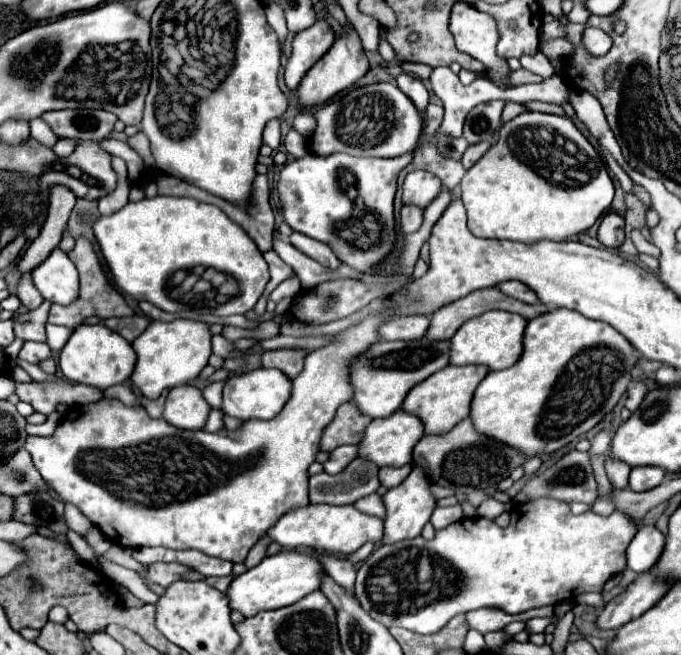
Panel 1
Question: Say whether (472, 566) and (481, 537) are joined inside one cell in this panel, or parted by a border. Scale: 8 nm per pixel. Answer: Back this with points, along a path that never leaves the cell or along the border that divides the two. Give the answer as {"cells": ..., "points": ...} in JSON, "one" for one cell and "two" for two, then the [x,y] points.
{"cells":"one","points":[[478,552]]}

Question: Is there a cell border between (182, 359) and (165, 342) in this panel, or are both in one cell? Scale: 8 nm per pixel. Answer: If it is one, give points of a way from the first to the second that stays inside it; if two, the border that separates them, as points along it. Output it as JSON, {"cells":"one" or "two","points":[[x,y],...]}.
{"cells":"one","points":[[172,352]]}

